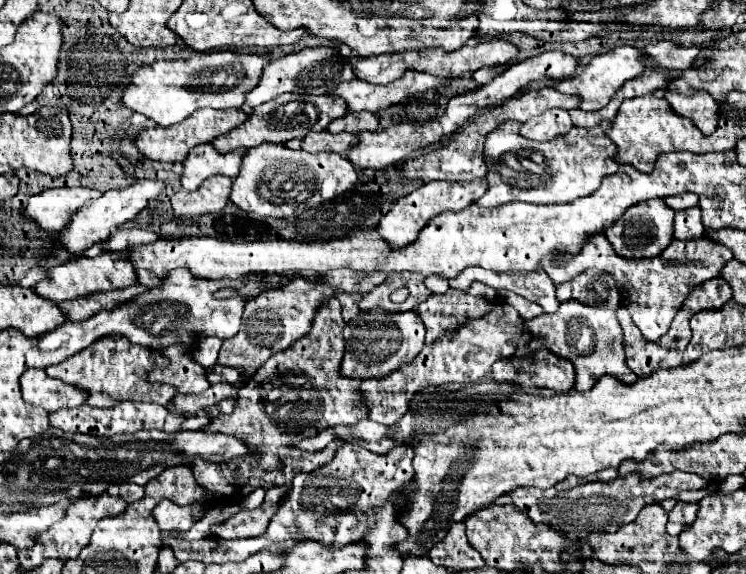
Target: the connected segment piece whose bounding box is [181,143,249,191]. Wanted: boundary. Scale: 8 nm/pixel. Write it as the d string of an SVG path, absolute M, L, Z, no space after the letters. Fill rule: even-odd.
M203 143L201 147L195 147L189 151L187 159L183 161L183 189L197 191L201 183L211 175L227 175L237 177L241 171L243 155L247 153L247 147L235 149L231 153L219 153L211 143Z

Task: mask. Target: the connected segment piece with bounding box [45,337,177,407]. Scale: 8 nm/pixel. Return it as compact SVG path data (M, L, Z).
M105 337L93 343L91 347L83 349L81 353L73 355L73 359L65 359L63 363L57 363L53 367L47 367L47 375L61 379L69 385L81 387L89 391L89 405L93 407L111 407L117 401L151 401L167 405L167 401L177 393L175 387L161 385L161 383L147 383L147 373L153 367L165 367L165 359L157 355L157 351L131 345L127 339L117 337Z

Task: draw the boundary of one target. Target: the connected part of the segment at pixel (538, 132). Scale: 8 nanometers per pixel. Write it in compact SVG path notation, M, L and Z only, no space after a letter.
M549 109L543 115L535 117L535 121L523 123L523 137L545 141L557 135L565 135L565 131L569 131L571 125L571 117L565 109Z

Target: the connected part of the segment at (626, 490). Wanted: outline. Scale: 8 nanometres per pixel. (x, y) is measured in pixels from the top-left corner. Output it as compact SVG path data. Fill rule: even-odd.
M673 471L673 473L663 473L655 479L643 479L639 475L627 475L627 477L617 477L613 481L601 483L585 483L579 487L573 487L569 491L557 491L557 489L537 489L537 487L518 487L509 493L513 507L527 513L533 523L545 523L551 527L563 529L569 537L573 539L585 539L585 535L593 531L617 531L623 525L631 523L637 513L653 503L673 499L681 491L697 491L713 485L705 477L697 473L683 473L683 471Z

